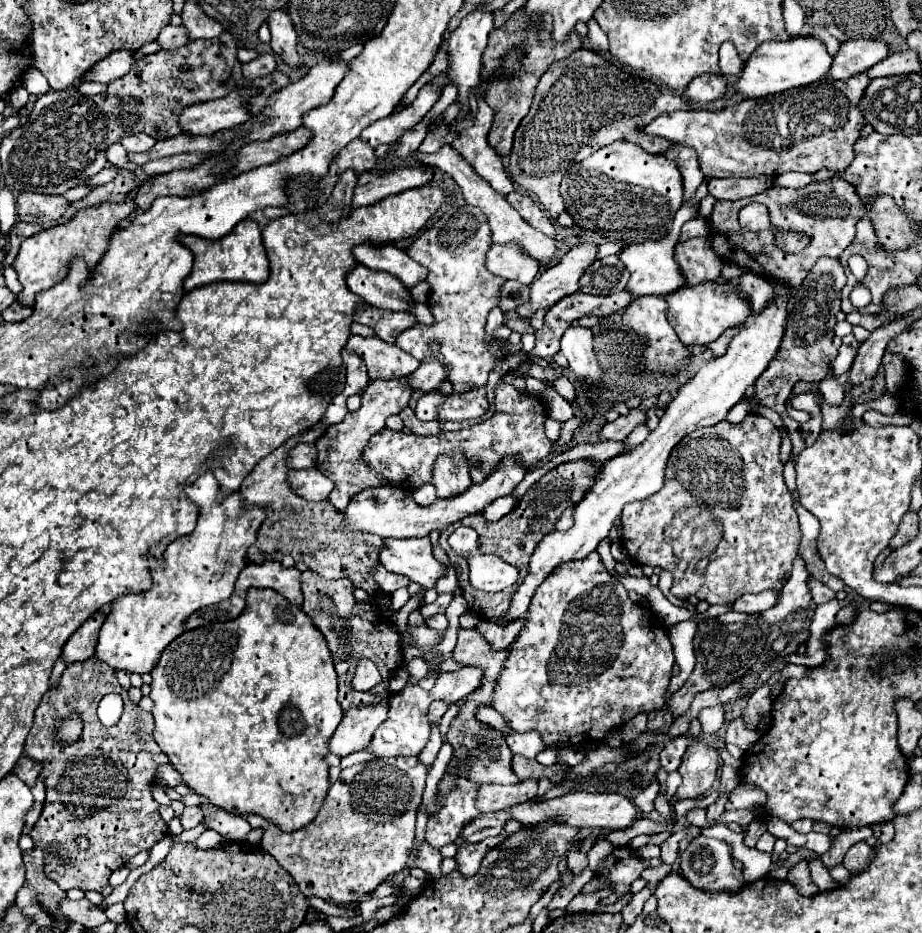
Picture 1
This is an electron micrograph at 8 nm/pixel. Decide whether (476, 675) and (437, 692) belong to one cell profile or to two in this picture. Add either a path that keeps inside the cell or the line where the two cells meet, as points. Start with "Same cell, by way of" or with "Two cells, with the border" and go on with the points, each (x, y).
Same cell, by way of (456, 676)

